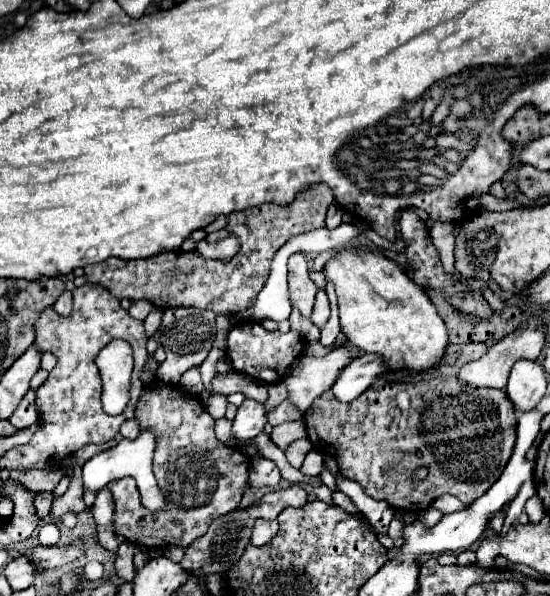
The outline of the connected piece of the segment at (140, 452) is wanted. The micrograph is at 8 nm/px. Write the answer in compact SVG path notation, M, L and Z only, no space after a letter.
M143 428L139 432L137 438L129 440L129 438L123 438L117 446L105 450L105 452L99 452L95 454L91 460L87 460L83 464L83 488L85 490L91 490L91 492L99 492L101 488L105 488L109 482L117 480L117 478L123 478L123 476L131 476L137 480L137 486L139 486L139 492L141 492L141 500L143 500L143 506L151 512L157 512L165 506L165 498L163 494L159 492L157 488L157 480L153 476L153 470L151 470L151 458L153 458L153 452L155 452L155 436L153 436L153 430L149 428Z

